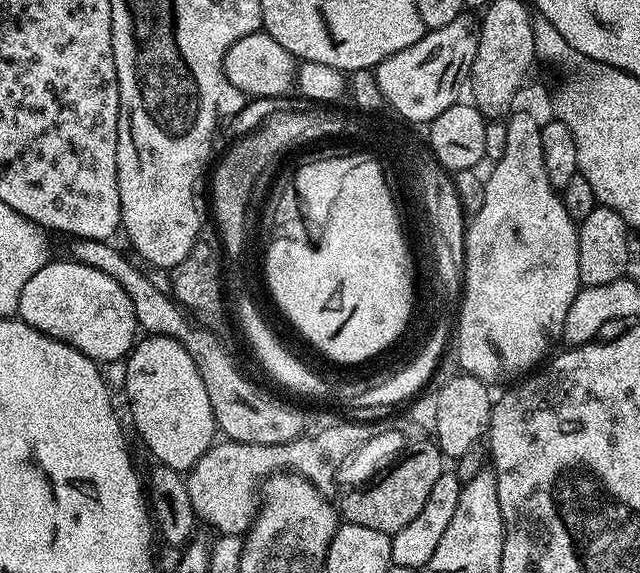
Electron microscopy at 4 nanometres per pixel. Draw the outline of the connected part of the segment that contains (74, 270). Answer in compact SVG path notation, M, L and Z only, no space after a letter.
M45 262L20 293L19 321L30 324L48 338L57 338L80 350L97 364L119 362L131 351L138 338L138 327L130 296L106 272L86 264Z

